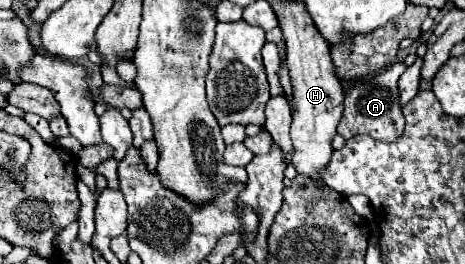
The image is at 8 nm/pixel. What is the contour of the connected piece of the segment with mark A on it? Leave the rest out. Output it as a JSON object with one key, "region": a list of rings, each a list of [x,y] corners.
{"region":[[[395,62],[393,66],[387,66],[387,70],[373,74],[367,80],[357,80],[353,88],[345,94],[345,110],[339,122],[337,132],[347,140],[359,134],[367,134],[381,142],[395,142],[403,134],[405,118],[401,114],[401,106],[397,102],[397,80],[405,72],[403,62]]]}

